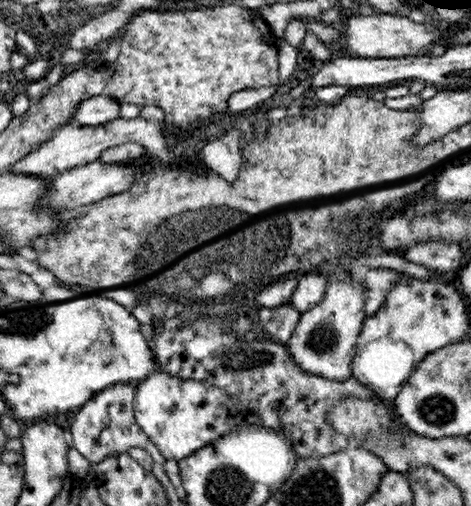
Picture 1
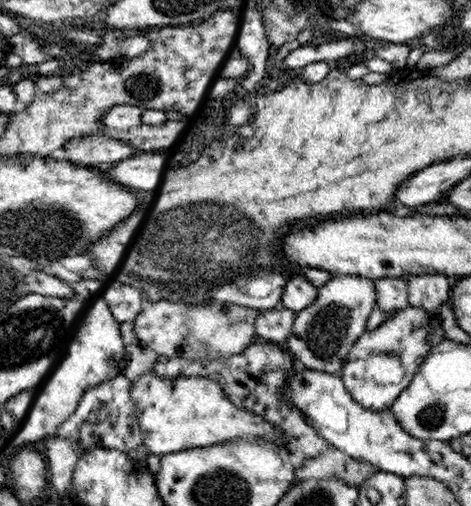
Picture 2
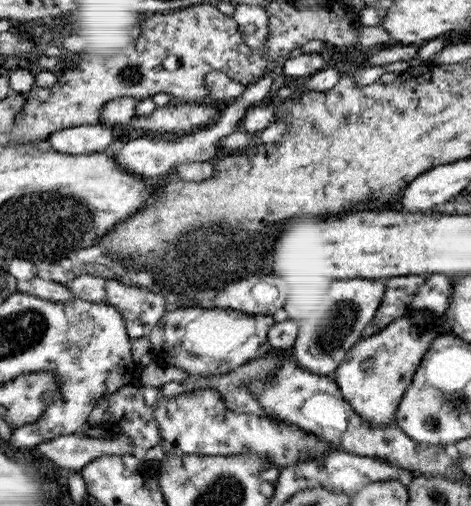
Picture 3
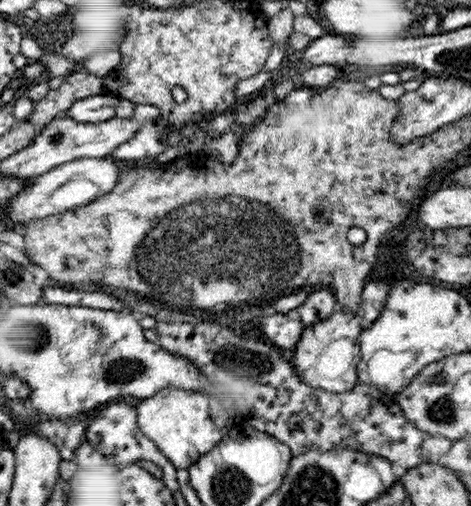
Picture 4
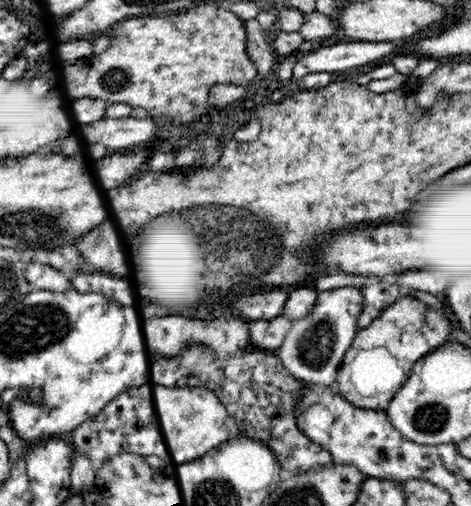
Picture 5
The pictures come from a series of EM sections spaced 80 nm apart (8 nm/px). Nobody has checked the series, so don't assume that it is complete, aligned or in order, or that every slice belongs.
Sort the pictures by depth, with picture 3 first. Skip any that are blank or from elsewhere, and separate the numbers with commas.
3, 2, 5, 1, 4

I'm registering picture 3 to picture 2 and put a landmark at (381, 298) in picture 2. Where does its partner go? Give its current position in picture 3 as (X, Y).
(384, 297)

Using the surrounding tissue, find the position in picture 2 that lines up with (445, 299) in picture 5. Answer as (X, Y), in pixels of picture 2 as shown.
(451, 301)

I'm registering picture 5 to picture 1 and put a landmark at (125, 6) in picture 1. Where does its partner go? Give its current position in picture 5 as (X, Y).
(107, 8)

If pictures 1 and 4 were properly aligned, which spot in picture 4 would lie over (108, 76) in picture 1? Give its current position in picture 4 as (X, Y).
(107, 76)

